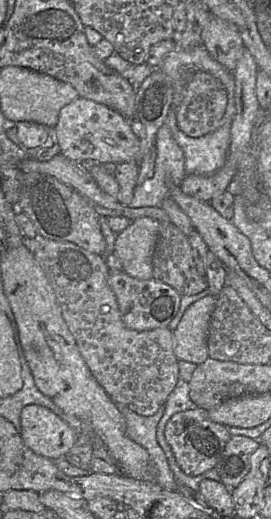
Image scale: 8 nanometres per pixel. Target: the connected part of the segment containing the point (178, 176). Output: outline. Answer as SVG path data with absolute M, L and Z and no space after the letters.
M166 124L157 132L155 151L154 175L135 187L129 207L161 207L171 189L180 186L187 176L184 152Z

